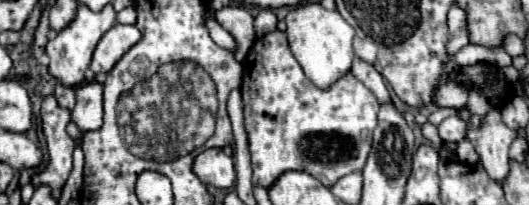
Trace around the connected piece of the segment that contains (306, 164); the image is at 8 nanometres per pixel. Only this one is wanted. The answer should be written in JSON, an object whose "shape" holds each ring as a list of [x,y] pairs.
{"shape":[[[274,30],[252,44],[244,60],[242,100],[244,100],[244,126],[248,132],[252,172],[254,172],[252,186],[270,188],[284,172],[302,170],[302,172],[314,174],[314,178],[322,186],[330,188],[340,178],[352,172],[360,172],[364,168],[372,148],[372,132],[378,124],[376,120],[376,114],[380,110],[378,100],[352,74],[342,76],[330,90],[318,90],[304,76],[302,66],[292,56],[284,32]]]}

